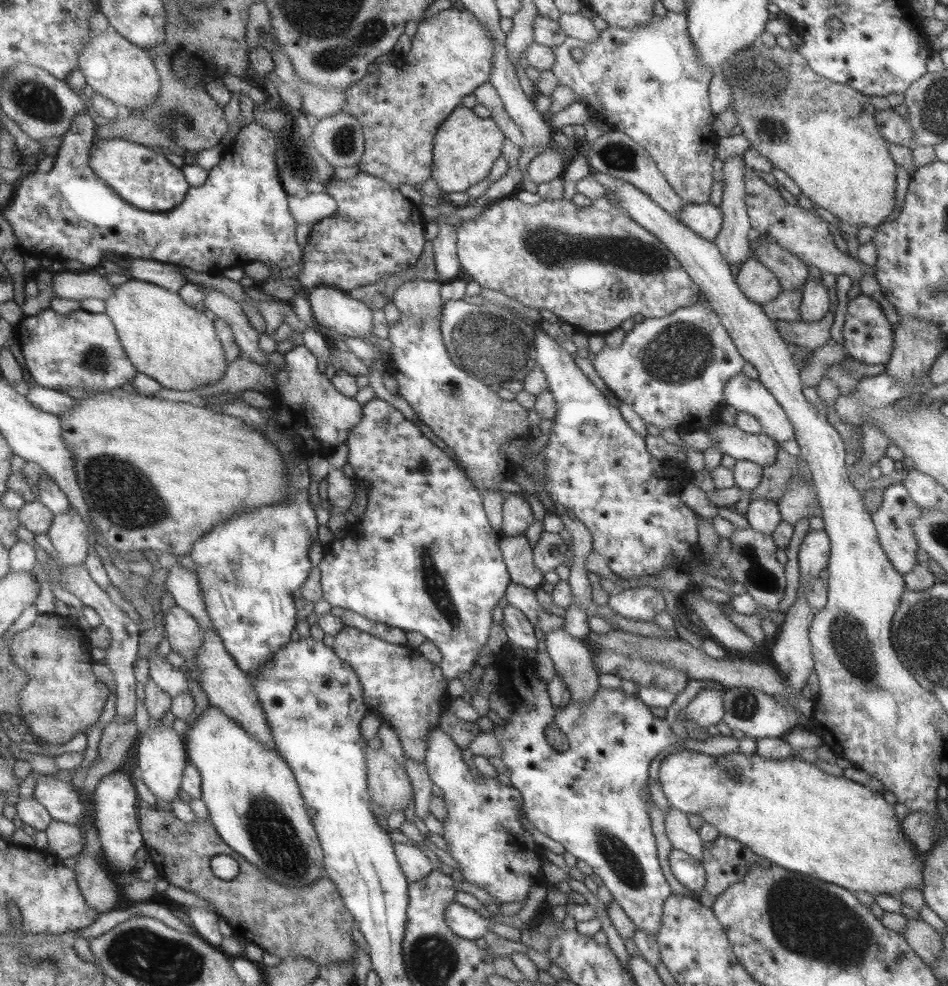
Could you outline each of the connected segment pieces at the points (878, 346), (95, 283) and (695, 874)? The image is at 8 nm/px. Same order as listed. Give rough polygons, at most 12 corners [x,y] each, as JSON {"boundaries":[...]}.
{"boundaries":[[[848,300],[842,325],[846,354],[885,364],[894,332],[879,303]],[[52,269],[51,296],[107,299],[105,276]],[[672,848],[668,864],[675,880],[693,893],[703,891],[705,870]]]}

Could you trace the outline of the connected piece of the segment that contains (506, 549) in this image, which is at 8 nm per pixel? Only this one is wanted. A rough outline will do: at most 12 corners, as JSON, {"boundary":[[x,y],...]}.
{"boundary":[[524,535],[501,536],[497,547],[513,583],[543,582]]}

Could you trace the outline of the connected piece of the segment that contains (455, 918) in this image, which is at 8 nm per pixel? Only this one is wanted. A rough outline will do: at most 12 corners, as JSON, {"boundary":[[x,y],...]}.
{"boundary":[[456,901],[445,909],[445,924],[456,936],[483,937],[488,920]]}

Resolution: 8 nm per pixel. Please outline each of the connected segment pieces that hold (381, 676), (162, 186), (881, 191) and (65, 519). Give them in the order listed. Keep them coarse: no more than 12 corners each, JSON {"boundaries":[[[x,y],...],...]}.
{"boundaries":[[[347,625],[332,649],[369,713],[424,762],[449,702],[441,668],[415,648]],[[123,137],[92,143],[89,168],[139,210],[190,187],[163,154]],[[759,37],[736,126],[839,221],[875,228],[895,168],[867,95]],[[69,508],[46,536],[62,566],[87,556],[87,528]]]}

